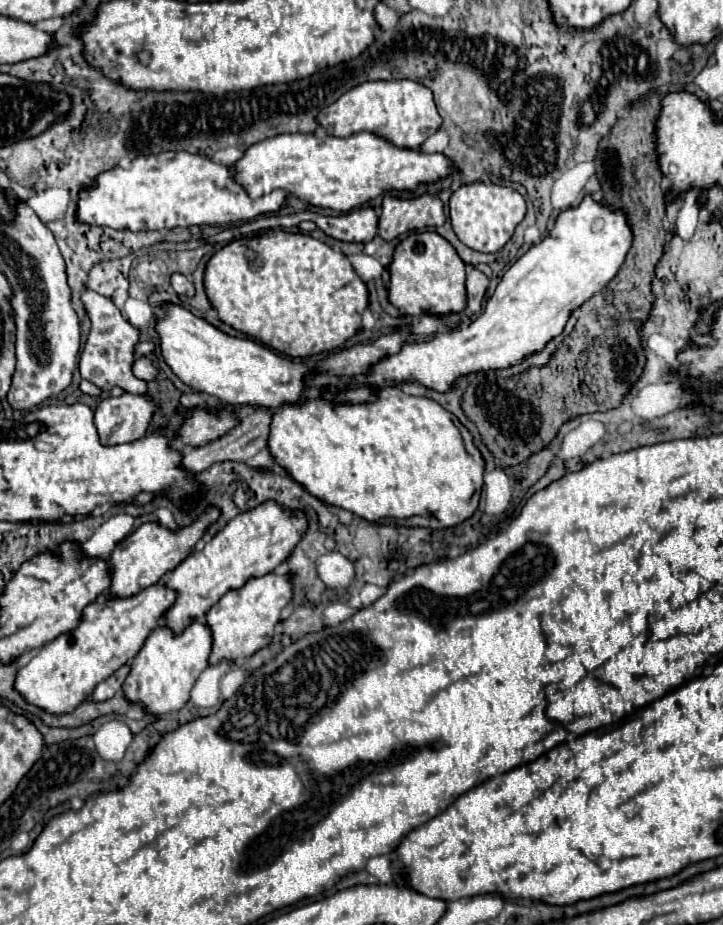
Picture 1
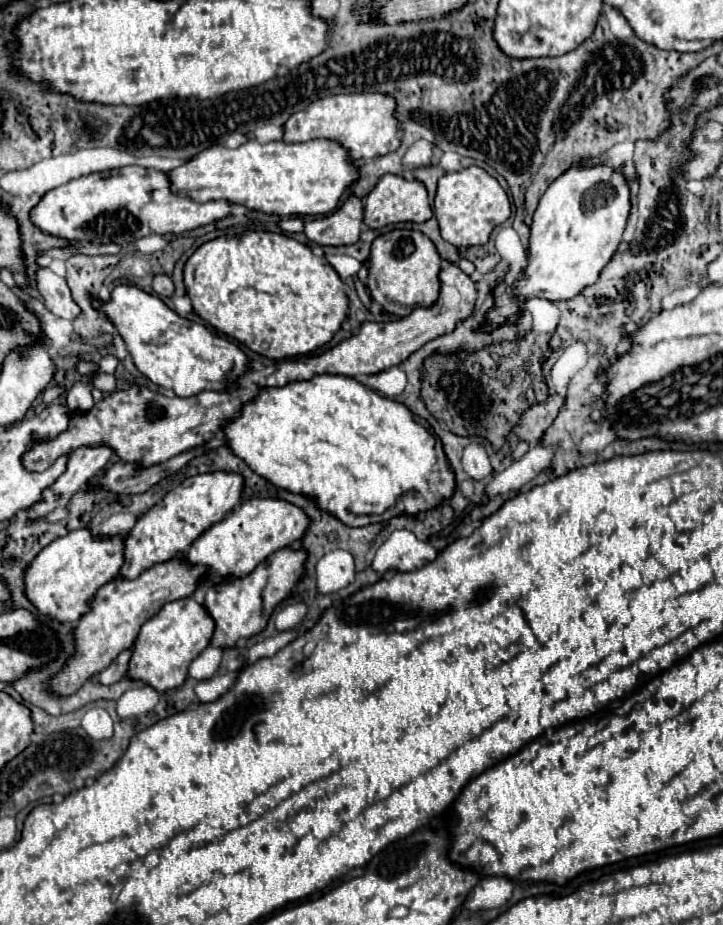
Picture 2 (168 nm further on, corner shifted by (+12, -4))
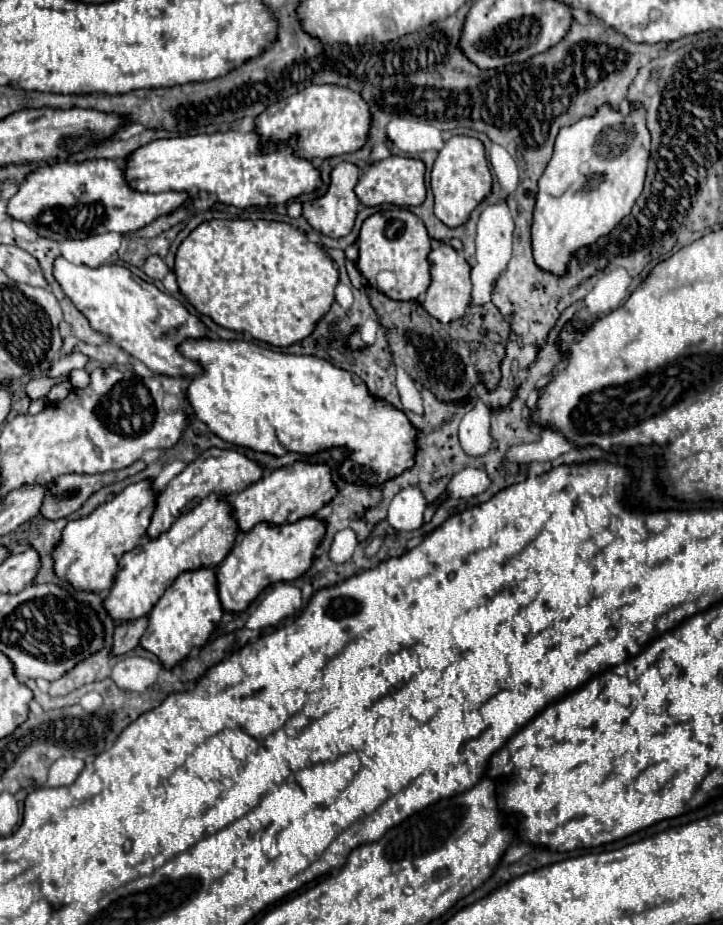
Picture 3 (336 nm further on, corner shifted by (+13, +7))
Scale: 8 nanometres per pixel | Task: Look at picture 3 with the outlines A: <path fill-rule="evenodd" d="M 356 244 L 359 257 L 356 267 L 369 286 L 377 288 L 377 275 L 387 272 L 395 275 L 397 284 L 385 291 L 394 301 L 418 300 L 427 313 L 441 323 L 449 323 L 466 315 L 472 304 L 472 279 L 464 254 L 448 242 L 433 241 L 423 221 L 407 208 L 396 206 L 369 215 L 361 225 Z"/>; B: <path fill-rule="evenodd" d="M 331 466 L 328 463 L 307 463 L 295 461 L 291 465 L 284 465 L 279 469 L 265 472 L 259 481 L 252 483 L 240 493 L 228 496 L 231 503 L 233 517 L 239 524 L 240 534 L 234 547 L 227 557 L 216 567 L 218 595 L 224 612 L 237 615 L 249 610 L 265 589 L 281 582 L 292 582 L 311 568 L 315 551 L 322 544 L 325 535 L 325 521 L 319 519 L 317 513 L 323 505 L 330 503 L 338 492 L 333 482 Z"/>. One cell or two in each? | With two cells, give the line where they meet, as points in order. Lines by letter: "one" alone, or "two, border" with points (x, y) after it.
A: two, border (433, 241), (426, 257), (429, 265), (430, 282), (421, 300)
B: two, border (314, 515), (302, 516), (282, 524), (271, 524), (263, 520), (245, 532), (240, 532)

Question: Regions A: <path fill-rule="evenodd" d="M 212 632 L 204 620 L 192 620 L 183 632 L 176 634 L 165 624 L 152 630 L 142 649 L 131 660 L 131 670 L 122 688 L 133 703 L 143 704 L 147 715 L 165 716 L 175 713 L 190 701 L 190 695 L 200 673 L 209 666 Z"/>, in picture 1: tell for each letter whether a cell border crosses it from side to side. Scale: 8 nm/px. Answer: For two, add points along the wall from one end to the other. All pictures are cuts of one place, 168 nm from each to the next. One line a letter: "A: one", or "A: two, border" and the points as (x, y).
A: one

